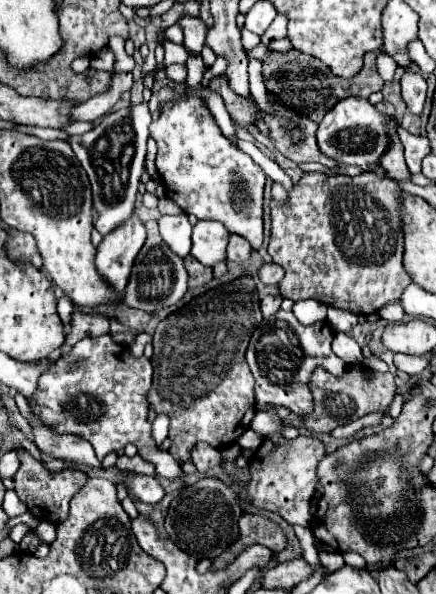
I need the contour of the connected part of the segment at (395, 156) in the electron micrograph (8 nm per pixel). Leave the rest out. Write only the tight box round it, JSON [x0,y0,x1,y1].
[382,121,410,181]

